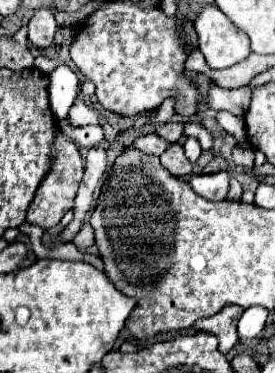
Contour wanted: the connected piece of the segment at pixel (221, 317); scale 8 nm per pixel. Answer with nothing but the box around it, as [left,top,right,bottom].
[195,304,243,354]

